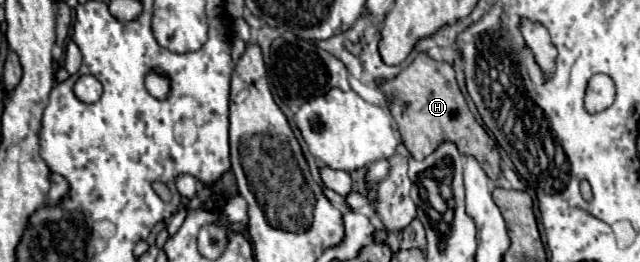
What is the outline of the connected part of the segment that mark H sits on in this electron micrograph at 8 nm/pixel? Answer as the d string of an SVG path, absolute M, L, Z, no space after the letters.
M420 53L412 65L400 71L400 75L382 85L384 93L392 101L392 117L398 125L402 141L414 159L426 159L442 141L454 141L458 151L472 155L480 161L490 179L500 177L500 153L496 141L484 131L468 109L464 95L458 89L454 69L448 63L438 63L426 53Z

